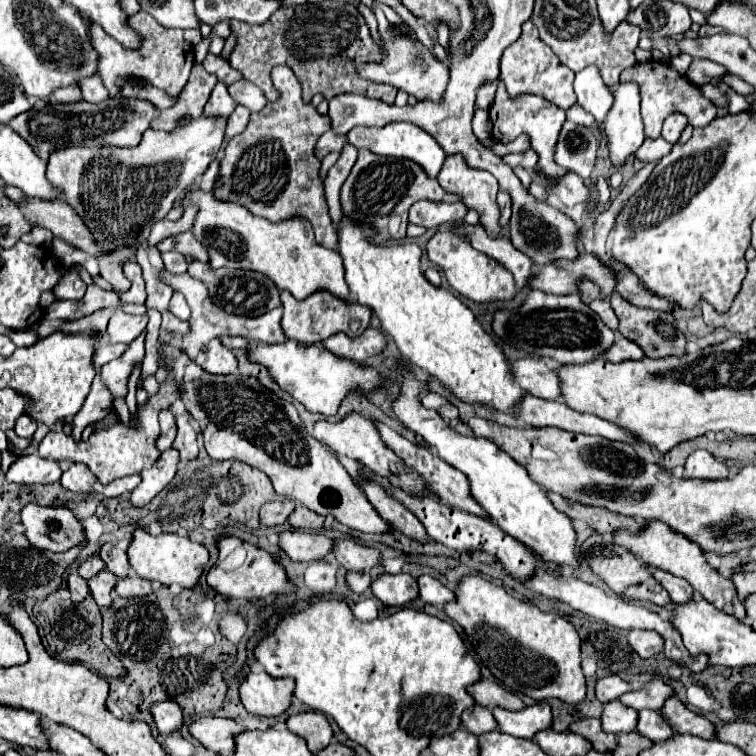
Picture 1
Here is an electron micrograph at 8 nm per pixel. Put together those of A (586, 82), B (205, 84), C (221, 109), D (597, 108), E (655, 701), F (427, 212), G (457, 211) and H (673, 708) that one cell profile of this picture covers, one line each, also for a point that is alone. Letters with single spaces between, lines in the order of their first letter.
A D
B
C
E
F G
H

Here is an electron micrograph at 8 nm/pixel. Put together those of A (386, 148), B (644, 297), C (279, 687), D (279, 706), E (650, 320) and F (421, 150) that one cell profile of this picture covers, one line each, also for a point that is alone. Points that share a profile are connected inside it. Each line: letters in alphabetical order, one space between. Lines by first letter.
A F
B
C D
E

